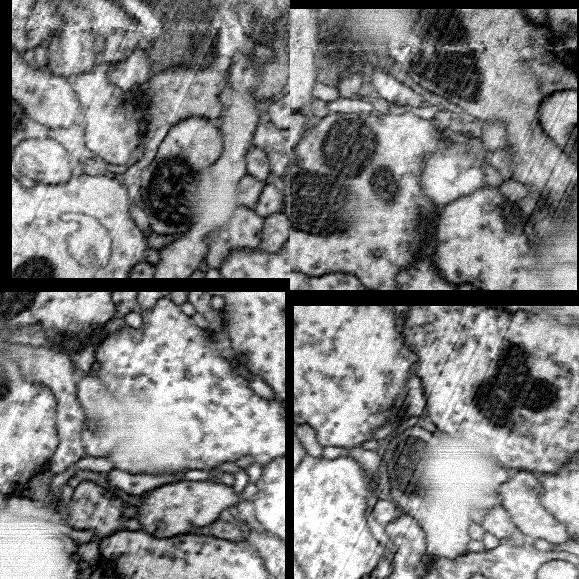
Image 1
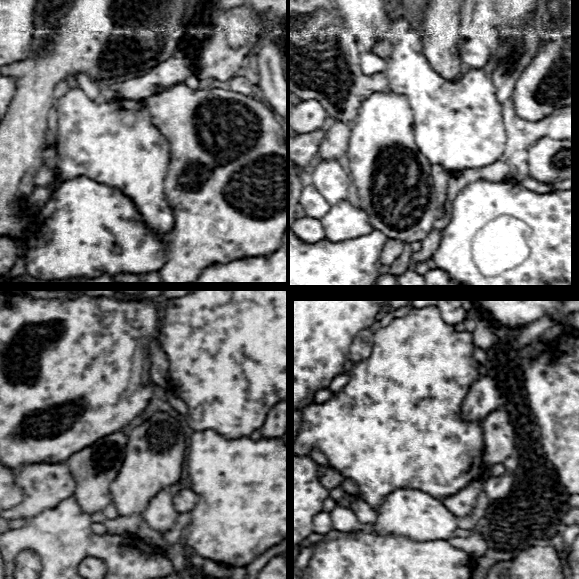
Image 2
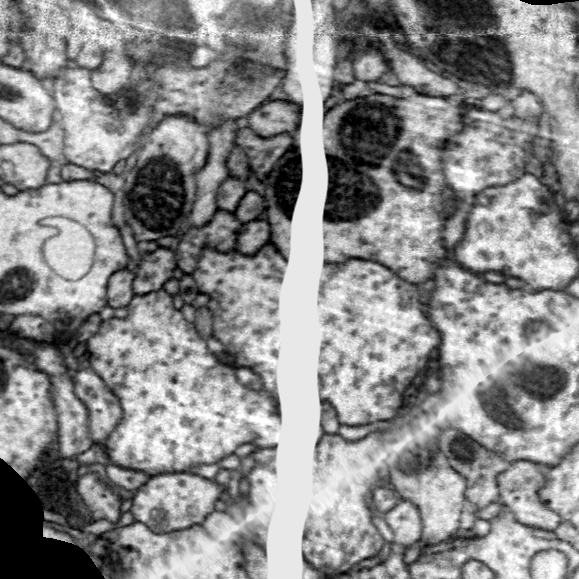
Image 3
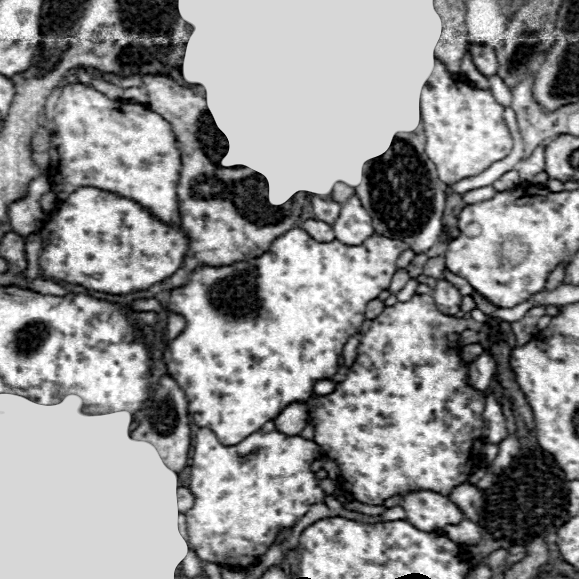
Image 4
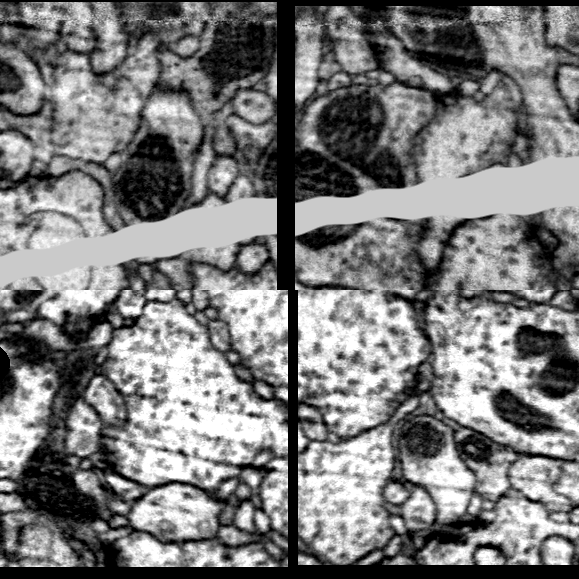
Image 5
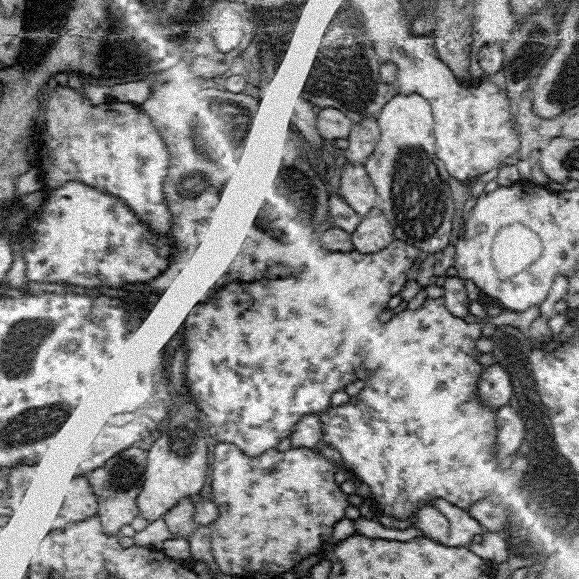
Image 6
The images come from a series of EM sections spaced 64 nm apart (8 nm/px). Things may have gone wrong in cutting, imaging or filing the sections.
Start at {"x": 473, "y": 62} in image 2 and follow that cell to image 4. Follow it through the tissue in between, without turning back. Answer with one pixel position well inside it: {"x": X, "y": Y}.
{"x": 485, "y": 59}

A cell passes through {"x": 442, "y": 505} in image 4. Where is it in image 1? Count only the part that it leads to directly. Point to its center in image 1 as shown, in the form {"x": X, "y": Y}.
{"x": 172, "y": 510}

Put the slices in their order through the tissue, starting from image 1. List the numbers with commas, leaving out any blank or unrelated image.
1, 3, 5, 2, 6, 4

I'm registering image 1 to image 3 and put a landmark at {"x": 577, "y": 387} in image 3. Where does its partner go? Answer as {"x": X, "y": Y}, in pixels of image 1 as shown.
{"x": 578, "y": 398}

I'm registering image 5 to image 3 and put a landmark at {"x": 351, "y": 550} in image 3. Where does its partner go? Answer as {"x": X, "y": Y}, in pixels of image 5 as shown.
{"x": 359, "y": 542}

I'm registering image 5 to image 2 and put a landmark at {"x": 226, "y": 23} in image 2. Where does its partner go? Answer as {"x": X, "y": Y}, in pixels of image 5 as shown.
{"x": 350, "y": 17}

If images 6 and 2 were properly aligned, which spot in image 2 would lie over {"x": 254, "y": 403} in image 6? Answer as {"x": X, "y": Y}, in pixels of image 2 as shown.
{"x": 233, "y": 391}

